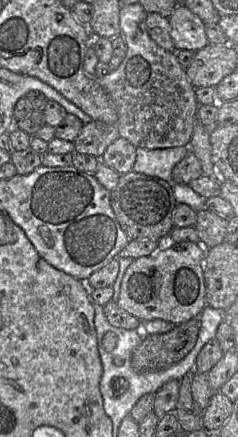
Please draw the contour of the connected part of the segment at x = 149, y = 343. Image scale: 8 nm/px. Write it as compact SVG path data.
M199 317L176 325L164 334L146 334L133 350L131 366L138 373L164 370L181 361L195 346Z

